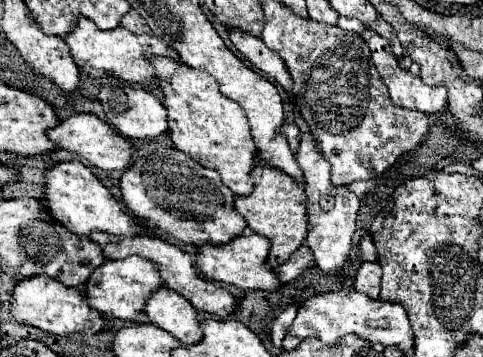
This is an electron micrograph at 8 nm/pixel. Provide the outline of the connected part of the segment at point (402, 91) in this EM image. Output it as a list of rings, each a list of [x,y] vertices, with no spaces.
[[[371,29],[365,31],[365,33],[363,33],[363,39],[367,41],[367,45],[369,45],[369,49],[371,49],[373,63],[375,63],[375,67],[377,67],[377,71],[381,73],[381,79],[383,79],[383,83],[387,85],[389,97],[391,97],[391,101],[393,101],[395,105],[405,107],[405,109],[417,109],[417,111],[423,111],[423,113],[429,113],[429,115],[431,115],[431,113],[445,111],[445,107],[447,107],[447,91],[445,91],[445,87],[425,85],[419,77],[415,77],[415,75],[411,75],[409,71],[401,69],[399,61],[397,61],[397,59],[393,57],[393,53],[391,53],[391,47],[389,47],[387,39],[379,37],[375,31],[371,31]]]

